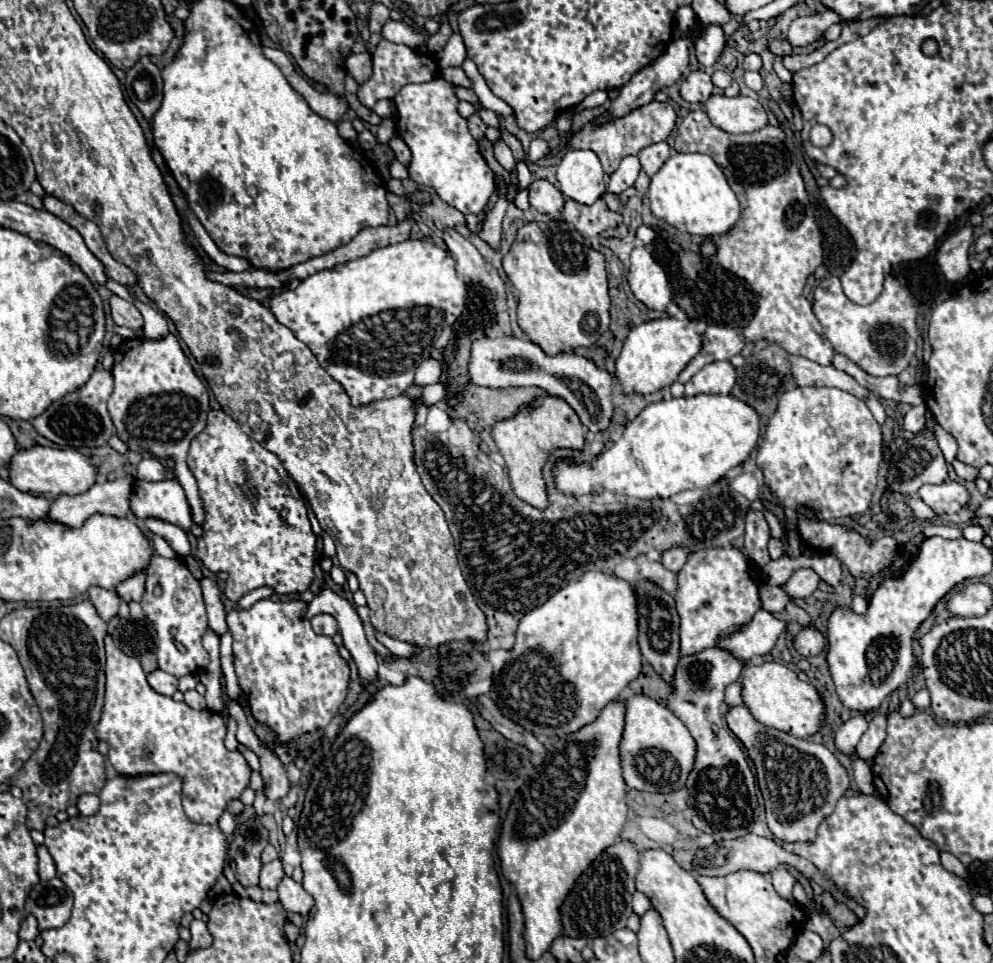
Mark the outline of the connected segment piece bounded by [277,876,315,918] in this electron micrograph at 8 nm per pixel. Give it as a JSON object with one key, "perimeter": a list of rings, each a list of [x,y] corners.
{"perimeter":[[[285,876],[277,888],[279,892],[279,902],[287,912],[297,912],[303,918],[307,918],[311,906],[315,904],[315,900],[303,890],[301,884],[297,884],[293,878]]]}

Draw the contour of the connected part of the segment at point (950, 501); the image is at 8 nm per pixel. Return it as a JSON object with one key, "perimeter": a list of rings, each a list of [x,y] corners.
{"perimeter":[[[947,480],[943,484],[931,486],[925,484],[919,488],[919,498],[935,512],[935,514],[953,514],[959,508],[967,506],[969,492],[955,480]]]}

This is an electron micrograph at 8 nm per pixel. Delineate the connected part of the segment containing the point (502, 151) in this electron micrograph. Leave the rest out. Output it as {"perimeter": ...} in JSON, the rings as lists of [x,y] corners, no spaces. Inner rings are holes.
{"perimeter":[[[497,140],[497,142],[493,144],[493,148],[495,148],[495,158],[499,160],[499,164],[501,164],[507,172],[511,172],[511,170],[515,168],[515,158],[513,158],[511,148],[509,148],[503,140]]]}

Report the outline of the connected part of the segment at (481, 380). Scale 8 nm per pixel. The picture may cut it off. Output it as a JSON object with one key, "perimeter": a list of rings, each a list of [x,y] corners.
{"perimeter":[[[499,336],[499,338],[479,338],[471,346],[469,358],[469,380],[477,386],[487,388],[507,388],[507,386],[537,386],[547,394],[565,398],[567,404],[579,414],[587,430],[597,432],[609,426],[613,418],[613,376],[601,370],[593,360],[583,358],[575,352],[559,352],[555,356],[545,356],[541,346],[527,338]]]}

